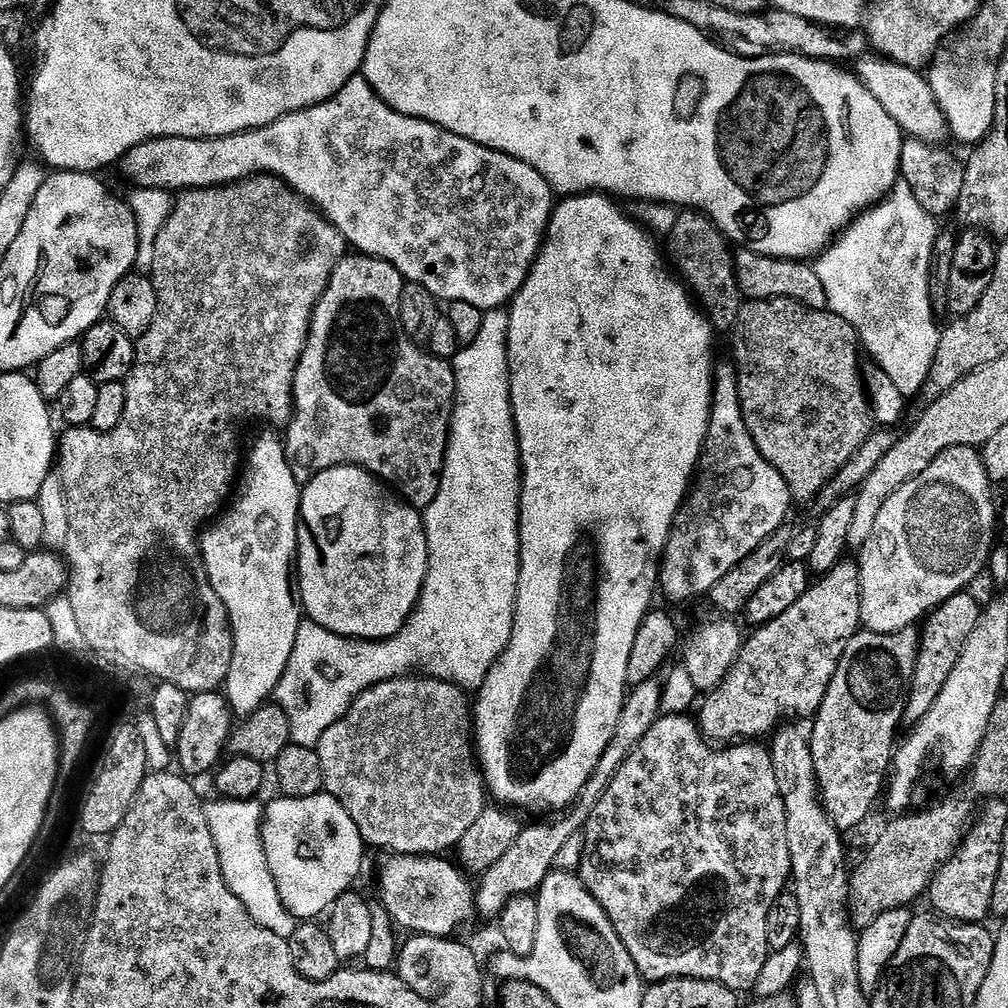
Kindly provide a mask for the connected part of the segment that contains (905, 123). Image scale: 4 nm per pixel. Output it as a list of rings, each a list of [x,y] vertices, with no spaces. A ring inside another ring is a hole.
[[[861,55],[855,61],[855,75],[859,76],[870,92],[882,102],[884,109],[900,123],[901,129],[909,137],[933,142],[943,141],[943,136],[947,137],[950,132],[948,119],[944,116],[927,79],[917,69],[907,68],[905,64],[898,64],[883,55],[880,56]]]

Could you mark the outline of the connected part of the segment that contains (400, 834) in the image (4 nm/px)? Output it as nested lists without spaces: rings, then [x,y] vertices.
[[[405,674],[395,679],[386,680],[368,688],[349,708],[348,713],[322,734],[318,751],[322,762],[322,774],[324,775],[324,792],[333,796],[338,802],[342,802],[344,809],[354,818],[354,826],[362,834],[365,845],[376,848],[389,848],[392,854],[403,854],[405,856],[423,856],[425,854],[444,854],[447,848],[455,849],[461,839],[474,826],[478,814],[486,806],[486,785],[484,774],[478,759],[476,745],[474,743],[474,708],[470,703],[469,693],[461,688],[459,684],[452,683],[448,678],[429,678],[424,674]]]

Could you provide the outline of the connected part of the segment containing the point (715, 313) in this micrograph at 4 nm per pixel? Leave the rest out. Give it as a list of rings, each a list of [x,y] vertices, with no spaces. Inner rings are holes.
[[[684,210],[679,213],[674,228],[667,233],[666,239],[668,239],[666,252],[675,271],[683,277],[687,287],[694,293],[695,299],[702,305],[703,311],[712,321],[713,329],[732,329],[740,313],[742,293],[736,277],[734,252],[733,249],[728,249],[730,247],[728,237],[704,212]]]

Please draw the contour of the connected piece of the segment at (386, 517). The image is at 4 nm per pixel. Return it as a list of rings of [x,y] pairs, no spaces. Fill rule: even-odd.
[[[340,464],[337,468],[322,470],[303,485],[300,493],[300,518],[303,531],[308,531],[308,536],[312,539],[312,548],[305,552],[303,549],[298,556],[298,600],[307,619],[334,634],[351,636],[354,640],[386,640],[389,636],[399,634],[416,609],[416,603],[420,601],[420,591],[424,589],[424,579],[428,573],[428,539],[423,515],[366,469],[358,468],[355,464]]]

